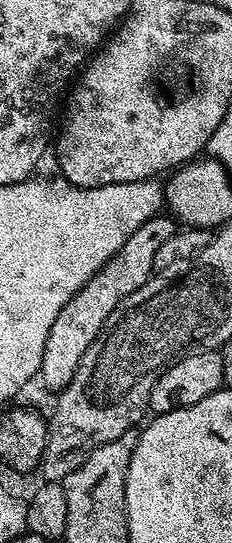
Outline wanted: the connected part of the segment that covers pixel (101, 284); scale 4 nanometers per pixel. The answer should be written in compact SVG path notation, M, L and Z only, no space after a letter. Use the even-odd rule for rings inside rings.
M159 213L153 215L114 256L107 261L91 279L84 284L60 309L56 321L52 321L52 329L48 329L48 339L44 341L44 355L40 361L38 375L42 383L51 393L63 391L76 377L76 369L84 357L84 353L90 347L91 341L102 334L108 317L116 310L118 304L124 302L136 289L140 289L155 274L154 258L156 249L168 237L172 237L176 230L176 223L169 214Z

